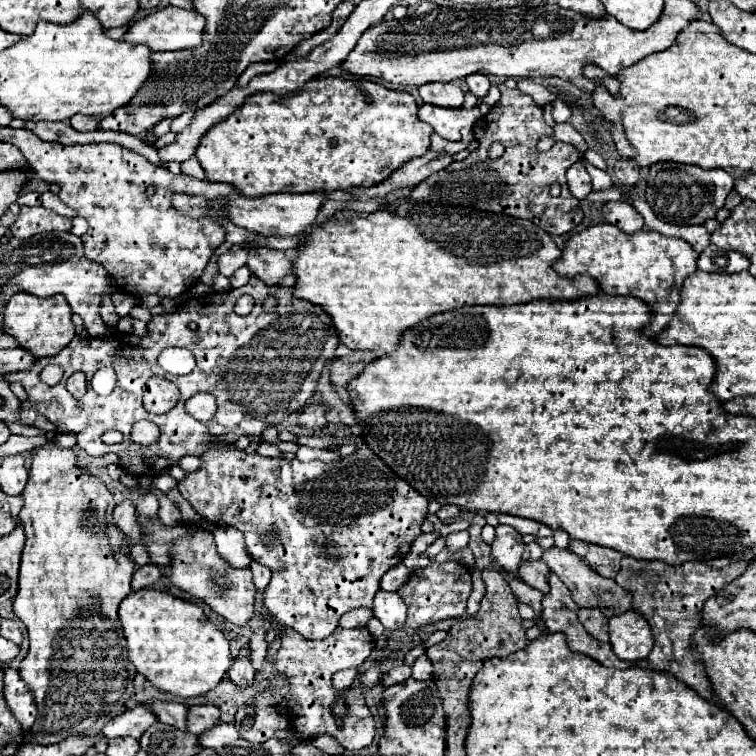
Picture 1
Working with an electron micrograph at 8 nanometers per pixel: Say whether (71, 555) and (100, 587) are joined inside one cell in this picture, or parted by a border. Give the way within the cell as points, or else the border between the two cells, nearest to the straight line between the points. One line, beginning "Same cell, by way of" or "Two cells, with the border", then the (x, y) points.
Same cell, by way of (77, 579)

